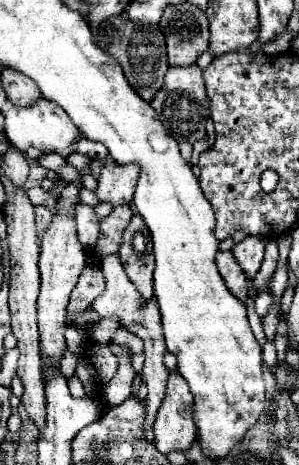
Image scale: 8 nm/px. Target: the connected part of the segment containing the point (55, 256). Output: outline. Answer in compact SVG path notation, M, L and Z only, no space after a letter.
M68 182L66 188L60 192L56 202L56 214L48 226L48 230L42 236L40 246L40 276L42 276L42 288L38 296L38 328L40 328L40 350L48 354L56 364L62 358L62 350L66 348L64 342L64 330L66 330L66 306L70 292L74 290L78 276L82 274L86 266L86 252L82 244L78 242L76 234L76 220L74 210L80 204L80 184Z

